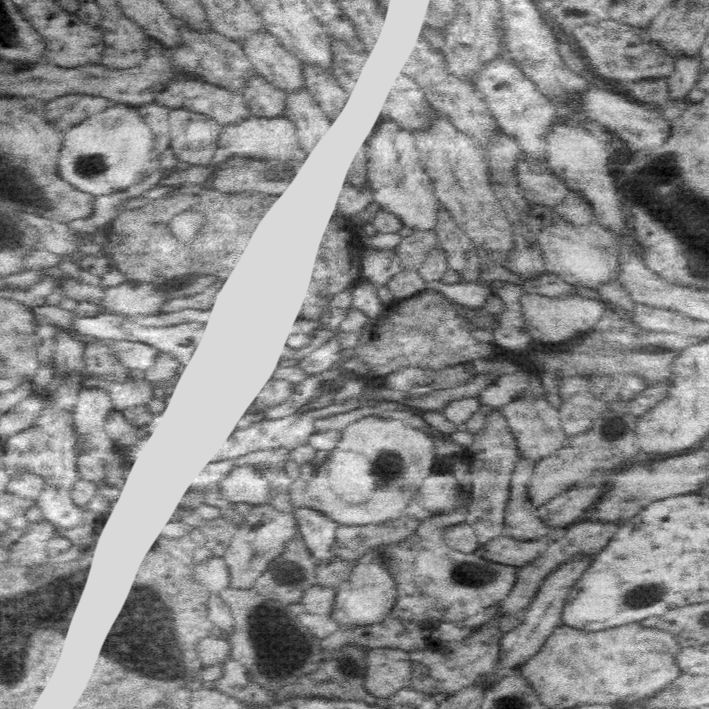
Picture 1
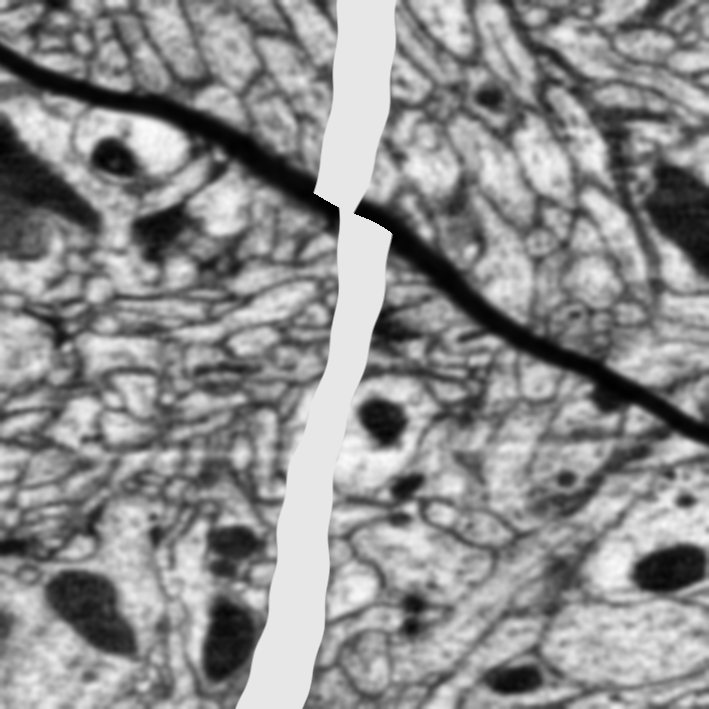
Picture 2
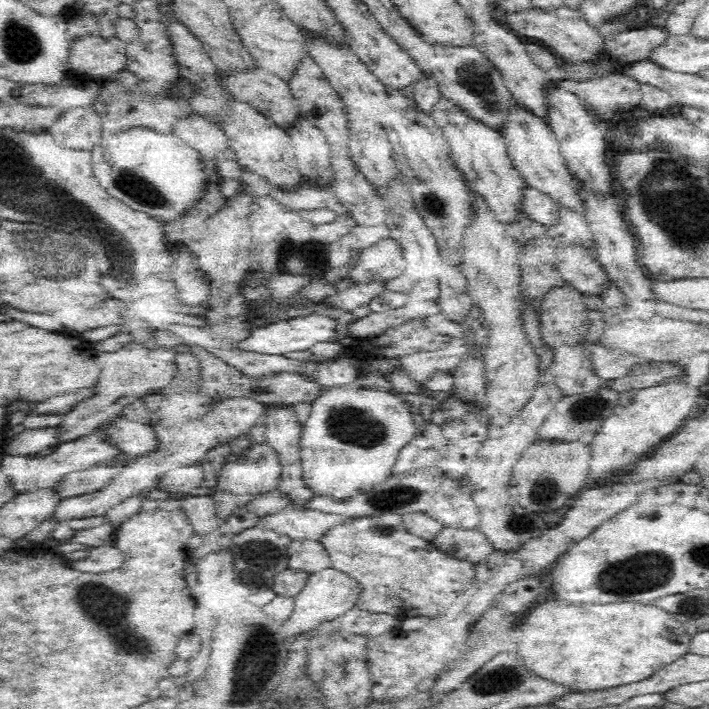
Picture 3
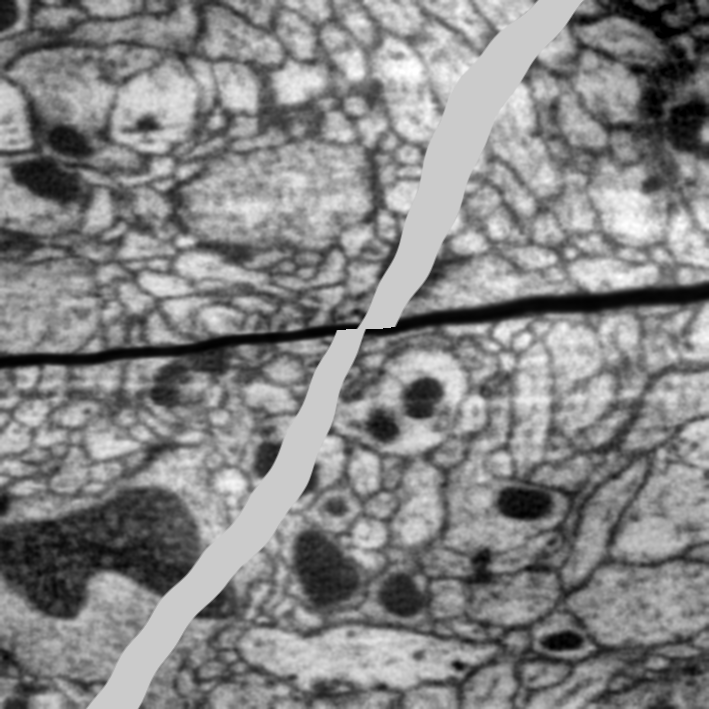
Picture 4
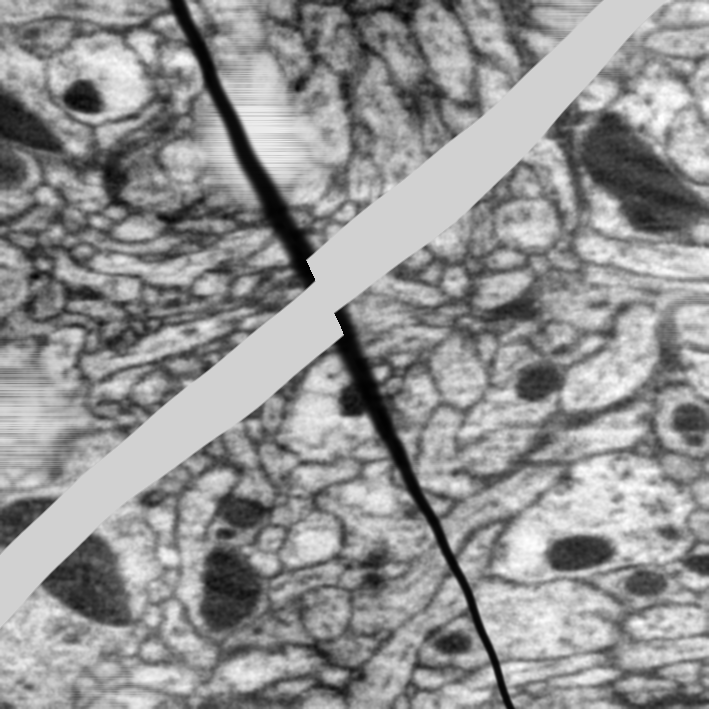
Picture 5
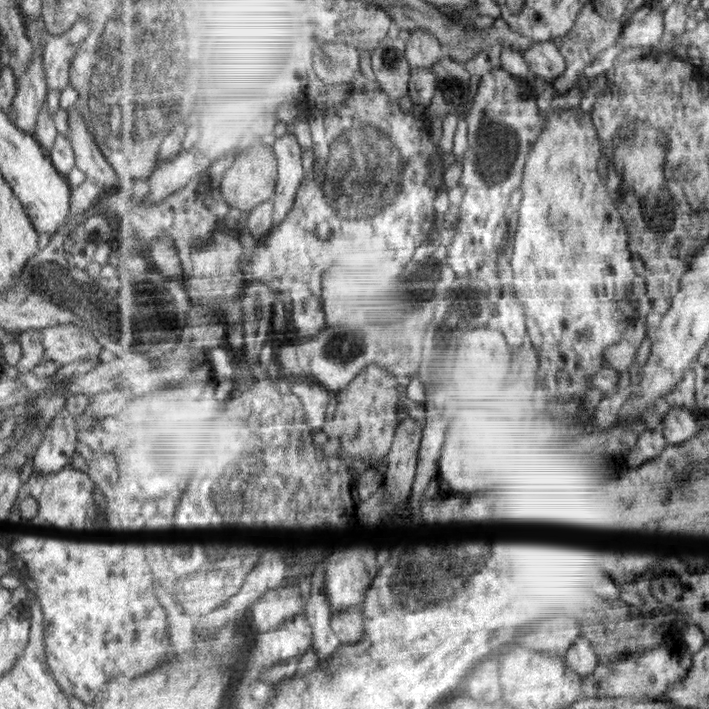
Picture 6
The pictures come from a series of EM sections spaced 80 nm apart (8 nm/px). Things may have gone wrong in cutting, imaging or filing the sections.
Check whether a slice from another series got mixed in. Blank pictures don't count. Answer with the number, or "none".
6

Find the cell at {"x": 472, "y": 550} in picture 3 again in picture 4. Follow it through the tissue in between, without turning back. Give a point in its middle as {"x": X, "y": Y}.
{"x": 567, "y": 477}

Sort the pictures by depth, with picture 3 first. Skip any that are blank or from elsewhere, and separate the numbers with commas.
3, 2, 5, 1, 4

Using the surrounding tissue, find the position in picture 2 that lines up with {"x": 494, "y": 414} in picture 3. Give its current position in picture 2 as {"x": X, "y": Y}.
{"x": 522, "y": 392}

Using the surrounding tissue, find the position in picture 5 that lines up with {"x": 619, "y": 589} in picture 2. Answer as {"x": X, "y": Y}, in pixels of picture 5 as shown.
{"x": 530, "y": 564}

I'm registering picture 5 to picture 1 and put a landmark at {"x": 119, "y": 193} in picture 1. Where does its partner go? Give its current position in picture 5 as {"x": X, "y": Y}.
{"x": 109, "y": 123}

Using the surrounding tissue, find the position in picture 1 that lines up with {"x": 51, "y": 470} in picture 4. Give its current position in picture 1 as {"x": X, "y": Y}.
{"x": 3, "y": 544}

